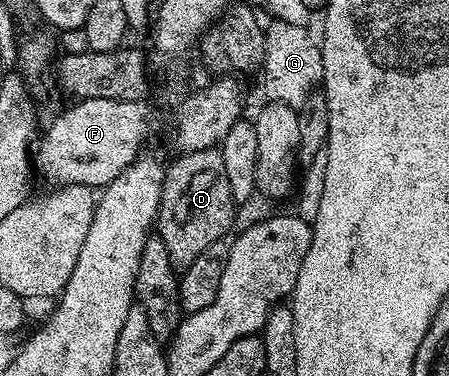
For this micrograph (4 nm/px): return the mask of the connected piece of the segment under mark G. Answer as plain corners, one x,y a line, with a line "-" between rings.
271,20
265,26
265,59
262,66
262,85
266,95
267,102
285,104
290,108
297,110
306,103
308,95
313,91
322,79
323,75
323,57
319,42
308,33
306,27
291,25
290,23

